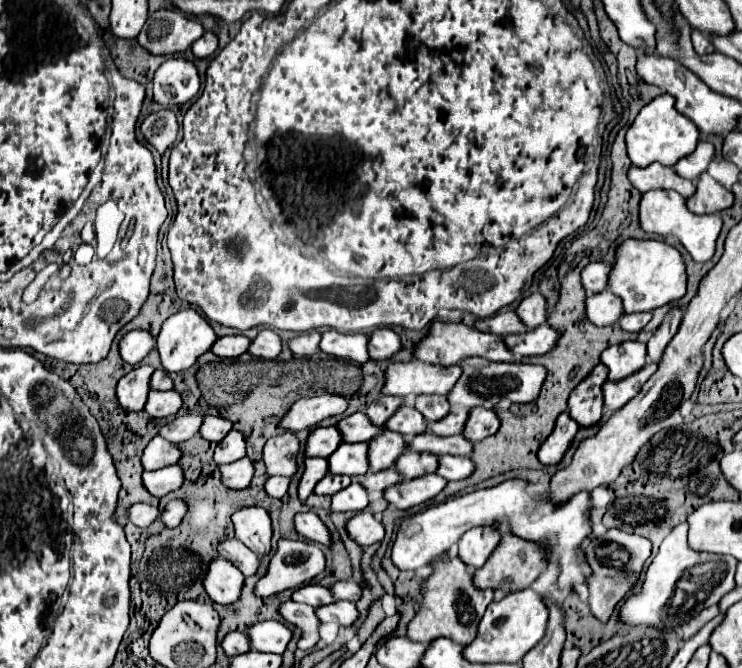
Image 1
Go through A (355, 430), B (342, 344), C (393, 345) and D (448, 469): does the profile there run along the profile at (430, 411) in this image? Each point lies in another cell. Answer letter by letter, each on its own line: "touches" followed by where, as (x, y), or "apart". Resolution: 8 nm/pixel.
A: apart
B: apart
C: apart
D: apart

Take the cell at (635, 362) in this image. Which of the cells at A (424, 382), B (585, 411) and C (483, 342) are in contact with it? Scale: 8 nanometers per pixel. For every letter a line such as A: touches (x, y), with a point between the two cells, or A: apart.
A: apart
B: touches (606, 369)
C: apart

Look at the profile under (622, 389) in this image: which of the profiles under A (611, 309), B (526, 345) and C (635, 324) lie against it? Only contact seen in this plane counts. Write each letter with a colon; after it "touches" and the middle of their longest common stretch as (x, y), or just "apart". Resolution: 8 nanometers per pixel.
A: apart
B: apart
C: apart

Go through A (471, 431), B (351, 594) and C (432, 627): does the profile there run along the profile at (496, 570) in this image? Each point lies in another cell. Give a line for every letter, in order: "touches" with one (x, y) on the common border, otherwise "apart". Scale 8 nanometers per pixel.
A: apart
B: apart
C: touches (476, 587)

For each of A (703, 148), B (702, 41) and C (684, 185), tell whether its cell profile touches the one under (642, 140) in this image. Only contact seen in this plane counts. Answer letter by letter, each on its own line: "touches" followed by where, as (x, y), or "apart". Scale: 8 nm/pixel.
A: touches (689, 154)
B: apart
C: touches (652, 163)

